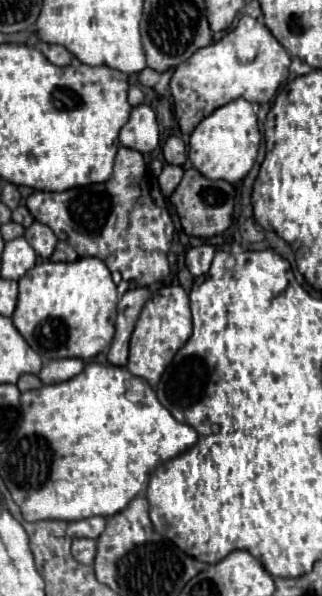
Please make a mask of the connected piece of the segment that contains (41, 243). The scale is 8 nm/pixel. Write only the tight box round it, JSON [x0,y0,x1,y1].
[24,221,56,257]

